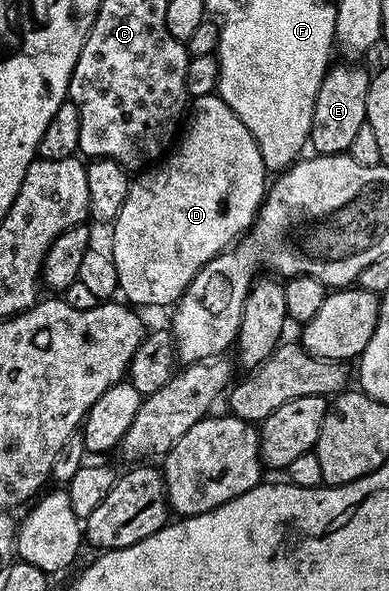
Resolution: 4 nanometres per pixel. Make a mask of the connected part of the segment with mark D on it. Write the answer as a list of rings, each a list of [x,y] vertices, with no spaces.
[[[217,93],[193,99],[188,110],[188,121],[185,123],[176,145],[161,159],[158,168],[158,171],[154,171],[154,168],[147,169],[131,181],[128,188],[128,200],[124,200],[124,208],[120,208],[116,220],[112,224],[114,235],[110,238],[110,246],[108,245],[108,253],[114,257],[116,264],[116,276],[121,297],[134,308],[143,308],[142,306],[173,307],[196,276],[196,272],[200,272],[200,268],[204,268],[204,264],[208,264],[208,260],[212,260],[217,254],[221,254],[223,250],[233,246],[254,225],[254,218],[258,215],[258,209],[262,207],[262,199],[265,198],[268,189],[268,171],[252,132],[248,132],[248,128],[244,128],[240,116],[236,116],[236,112],[232,112],[232,108],[228,108],[228,104],[224,104],[224,100],[219,98]]]

